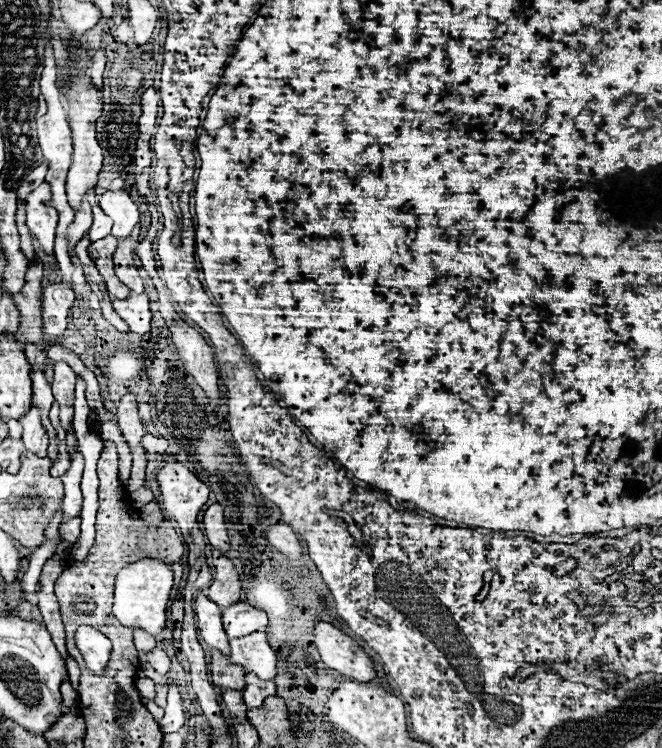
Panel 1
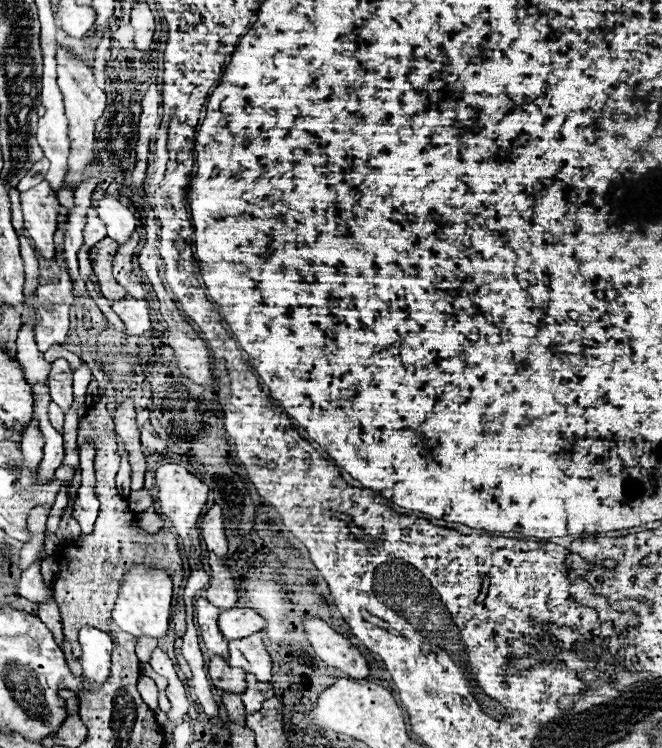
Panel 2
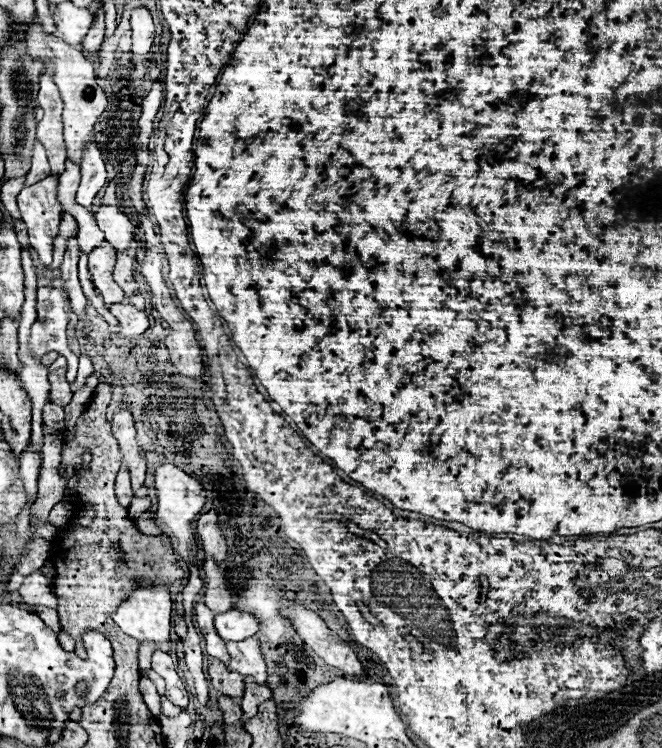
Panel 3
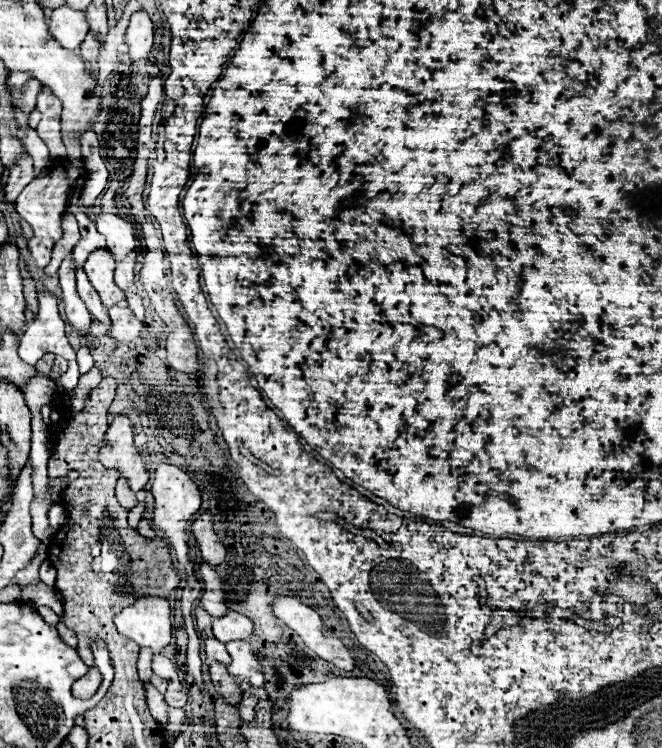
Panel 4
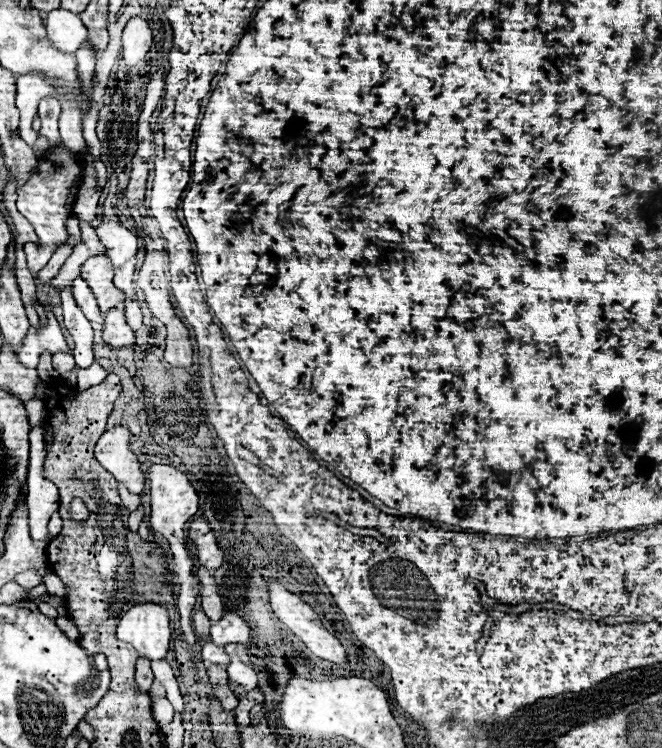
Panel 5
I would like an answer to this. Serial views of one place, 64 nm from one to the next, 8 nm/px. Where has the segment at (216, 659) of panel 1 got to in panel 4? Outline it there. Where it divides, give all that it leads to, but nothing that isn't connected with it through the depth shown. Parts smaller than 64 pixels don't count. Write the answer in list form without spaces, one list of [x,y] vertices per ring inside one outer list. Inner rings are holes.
[[[212,662],[210,664],[210,676],[212,676],[212,684],[216,688],[216,692],[226,698],[232,706],[236,706],[242,700],[242,690],[240,690],[240,682],[228,674],[226,666],[220,662]]]

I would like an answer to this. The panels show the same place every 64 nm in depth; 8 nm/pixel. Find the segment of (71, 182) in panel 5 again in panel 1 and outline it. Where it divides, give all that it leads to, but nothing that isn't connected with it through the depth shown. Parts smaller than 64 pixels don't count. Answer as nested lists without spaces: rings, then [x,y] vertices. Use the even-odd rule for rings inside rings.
[[[48,182],[40,184],[26,200],[26,224],[46,252],[54,252],[54,234],[58,226],[56,208],[46,204],[50,200],[52,200],[52,192]]]

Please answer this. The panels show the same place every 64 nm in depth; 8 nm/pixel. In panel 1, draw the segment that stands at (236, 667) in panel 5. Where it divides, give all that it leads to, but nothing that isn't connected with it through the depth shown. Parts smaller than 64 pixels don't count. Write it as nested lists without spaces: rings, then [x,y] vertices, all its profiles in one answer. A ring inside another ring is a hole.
[[[266,632],[232,638],[230,648],[230,662],[244,666],[246,672],[254,672],[262,680],[276,678],[276,652],[270,648]]]

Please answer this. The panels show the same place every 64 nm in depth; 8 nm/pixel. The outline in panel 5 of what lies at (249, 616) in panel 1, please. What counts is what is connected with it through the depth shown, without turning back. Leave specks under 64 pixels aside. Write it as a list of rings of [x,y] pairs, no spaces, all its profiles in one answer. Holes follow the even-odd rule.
[[[228,612],[224,614],[218,622],[212,624],[210,628],[210,636],[218,646],[226,646],[230,642],[240,642],[246,644],[250,640],[250,626],[248,622],[238,616],[236,612]]]

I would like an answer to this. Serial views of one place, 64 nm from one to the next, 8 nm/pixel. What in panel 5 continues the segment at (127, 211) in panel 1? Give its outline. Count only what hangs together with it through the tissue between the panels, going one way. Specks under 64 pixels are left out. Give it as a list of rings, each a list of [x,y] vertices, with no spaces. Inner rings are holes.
[[[102,220],[96,232],[106,246],[106,256],[112,260],[114,266],[122,266],[126,260],[136,256],[138,238],[126,226],[112,220]]]

